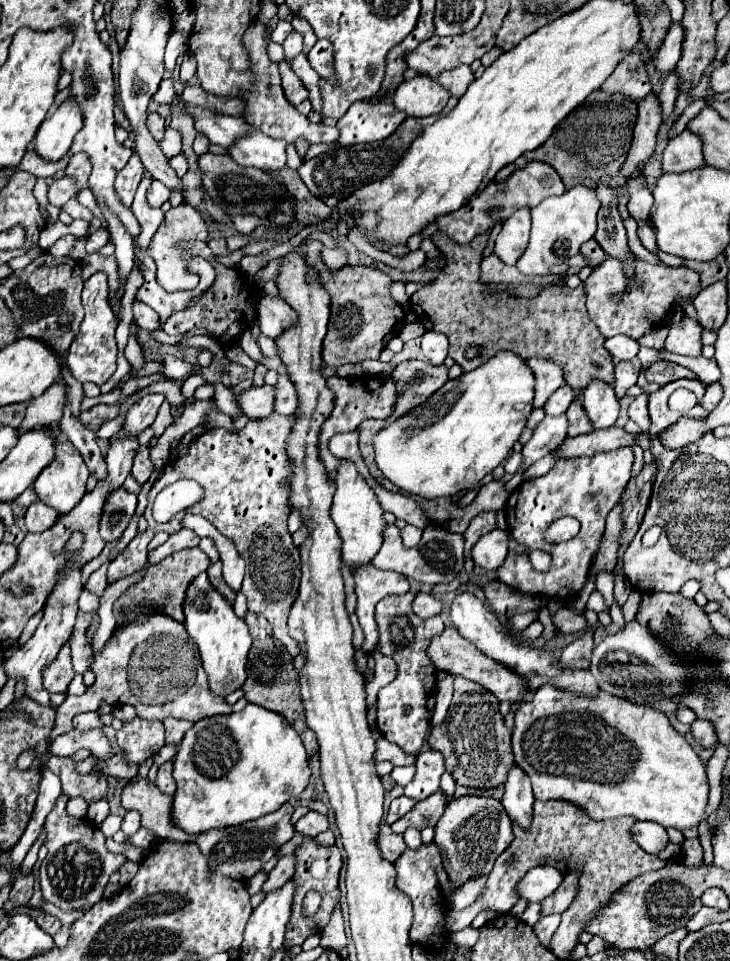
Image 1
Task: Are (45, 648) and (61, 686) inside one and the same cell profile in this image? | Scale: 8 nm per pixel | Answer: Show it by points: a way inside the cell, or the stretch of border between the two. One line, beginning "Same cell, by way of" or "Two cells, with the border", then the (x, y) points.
Two cells, with the border (50, 693), (43, 686), (44, 669), (55, 660), (59, 650), (68, 643)

